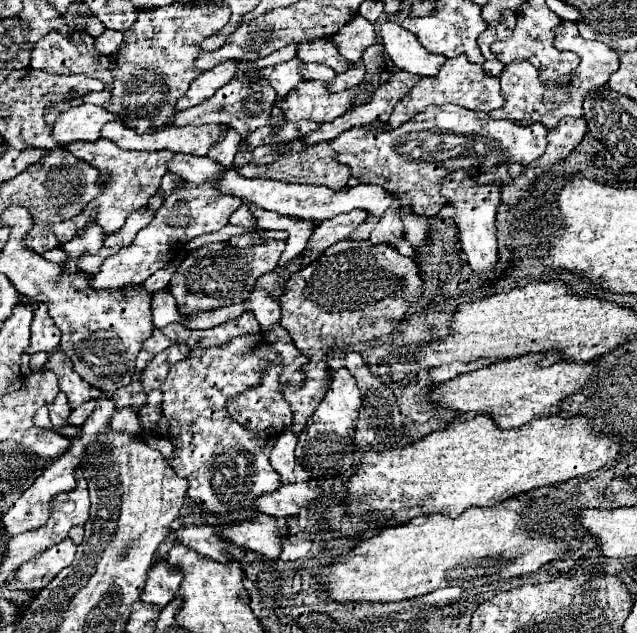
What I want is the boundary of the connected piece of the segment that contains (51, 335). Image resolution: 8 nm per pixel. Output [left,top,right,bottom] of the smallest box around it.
[19,296,61,354]

